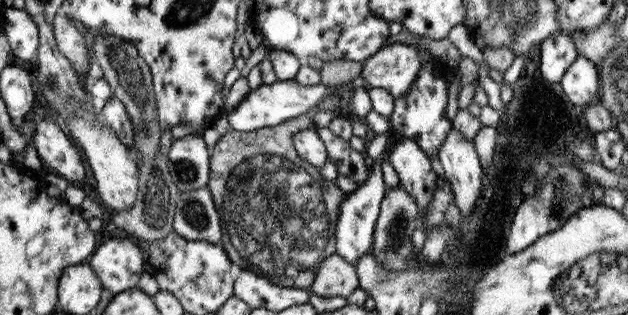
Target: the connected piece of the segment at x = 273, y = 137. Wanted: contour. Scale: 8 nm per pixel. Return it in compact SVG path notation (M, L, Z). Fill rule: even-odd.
M334 60L323 62L320 68L320 82L327 87L324 103L301 115L280 124L262 127L250 132L240 132L230 128L220 136L209 154L209 172L206 188L212 195L214 206L221 223L219 246L231 262L240 269L252 269L272 284L288 288L309 289L313 281L315 268L321 260L335 253L335 226L340 202L345 195L333 181L324 180L318 170L309 165L296 154L292 137L296 131L311 128L312 117L319 111L339 108L339 85L349 84L360 76L361 62Z

